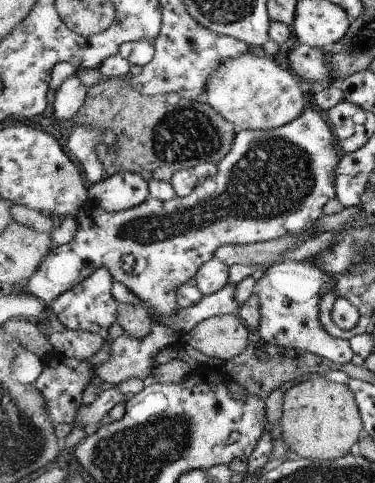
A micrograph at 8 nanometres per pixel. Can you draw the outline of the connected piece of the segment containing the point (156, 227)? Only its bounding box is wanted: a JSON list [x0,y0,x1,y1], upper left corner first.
[23,108,338,316]

